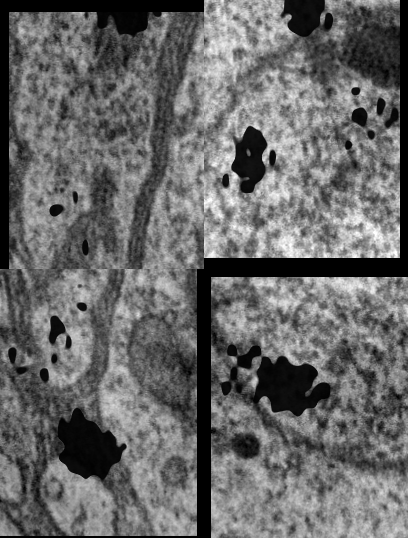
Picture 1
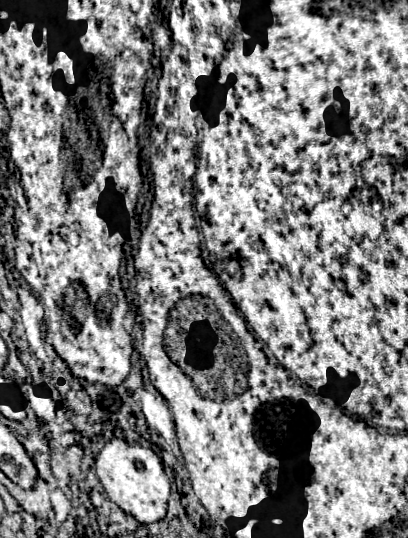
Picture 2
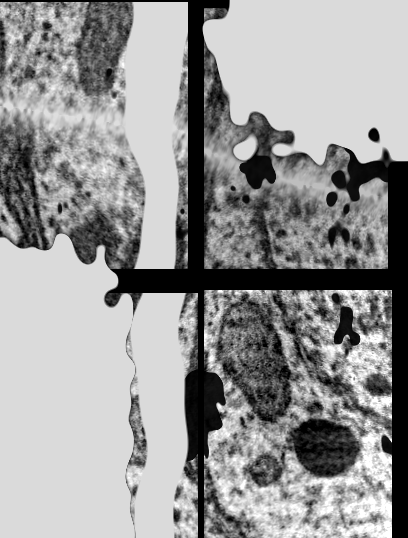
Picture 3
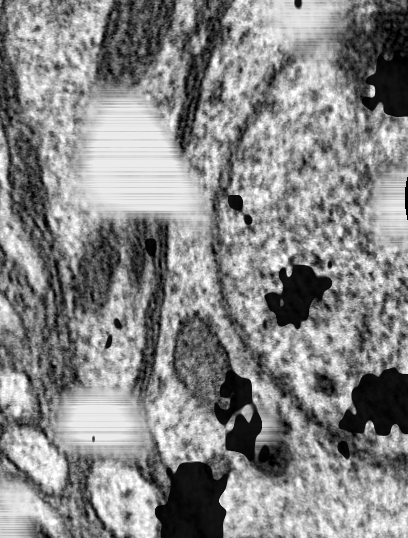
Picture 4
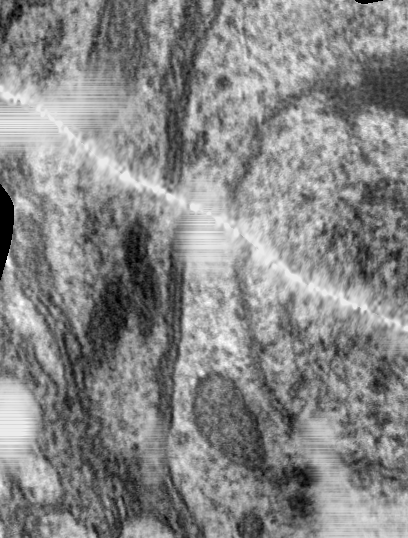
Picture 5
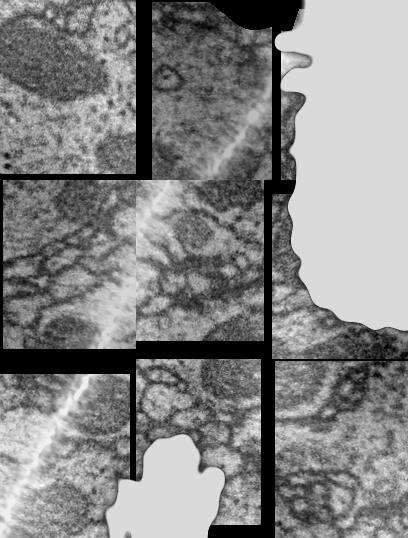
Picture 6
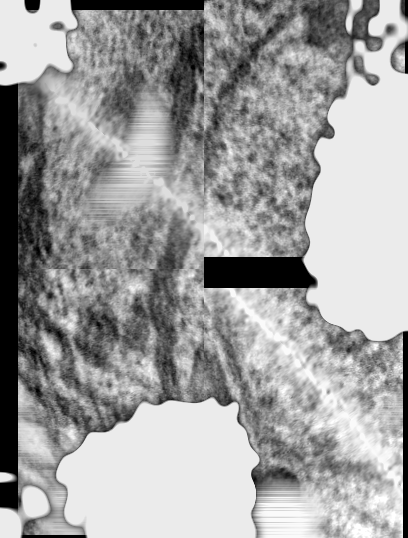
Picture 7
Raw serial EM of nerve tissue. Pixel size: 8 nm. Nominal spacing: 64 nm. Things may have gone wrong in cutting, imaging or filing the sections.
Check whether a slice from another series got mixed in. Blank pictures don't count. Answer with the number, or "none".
6

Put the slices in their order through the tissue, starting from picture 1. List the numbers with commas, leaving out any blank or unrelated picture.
1, 5, 4, 3, 7, 2

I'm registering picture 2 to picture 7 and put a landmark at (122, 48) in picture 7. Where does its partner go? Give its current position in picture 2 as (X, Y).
(91, 7)

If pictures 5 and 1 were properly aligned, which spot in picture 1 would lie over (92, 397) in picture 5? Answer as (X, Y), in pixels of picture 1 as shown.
(29, 332)

